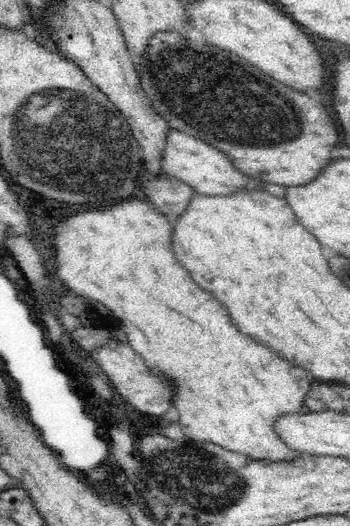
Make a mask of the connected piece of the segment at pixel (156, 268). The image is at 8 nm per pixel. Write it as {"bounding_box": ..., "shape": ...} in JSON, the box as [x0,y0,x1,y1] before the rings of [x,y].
{"bounding_box":[50,199,314,462],"shape":[[[139,199],[76,212],[56,222],[50,232],[58,280],[66,286],[67,293],[96,300],[111,310],[128,344],[143,358],[148,369],[158,371],[174,385],[173,407],[180,415],[179,423],[187,437],[212,442],[258,460],[282,462],[301,457],[304,454],[280,441],[274,433],[274,421],[281,414],[302,412],[306,393],[314,383],[308,378],[309,372],[236,328],[222,302],[204,290],[178,262],[171,245],[172,229],[164,213]]]}

